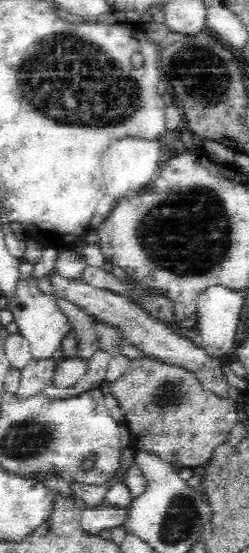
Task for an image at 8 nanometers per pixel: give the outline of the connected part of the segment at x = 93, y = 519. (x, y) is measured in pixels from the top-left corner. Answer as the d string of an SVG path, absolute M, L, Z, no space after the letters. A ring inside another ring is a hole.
M102 503L100 507L82 511L82 529L88 535L98 537L98 533L102 529L112 529L112 527L120 527L124 523L128 523L130 519L130 509L132 507L124 507L124 509L114 509L106 503Z

